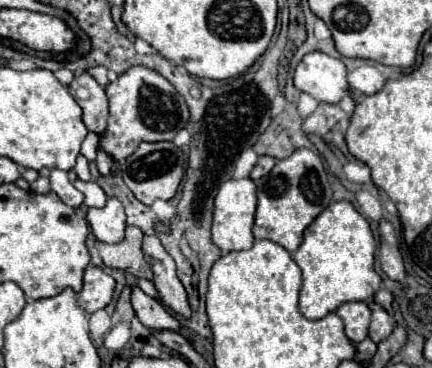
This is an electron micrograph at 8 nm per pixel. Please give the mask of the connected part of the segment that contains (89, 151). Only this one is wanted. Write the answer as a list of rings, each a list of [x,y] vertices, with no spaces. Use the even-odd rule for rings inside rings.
[[[87,133],[83,145],[81,145],[81,155],[87,157],[89,163],[95,161],[95,155],[97,155],[97,141],[99,141],[99,135],[97,133]]]

